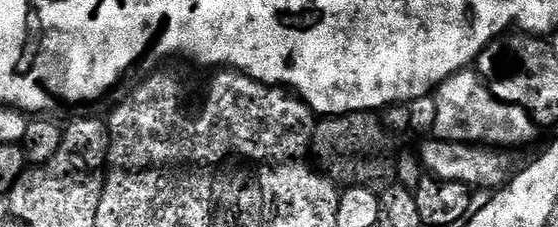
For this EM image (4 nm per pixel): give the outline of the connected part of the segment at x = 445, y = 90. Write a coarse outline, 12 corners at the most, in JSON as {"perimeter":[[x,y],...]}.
{"perimeter":[[461,70],[435,91],[432,133],[490,148],[539,133],[480,74]]}

